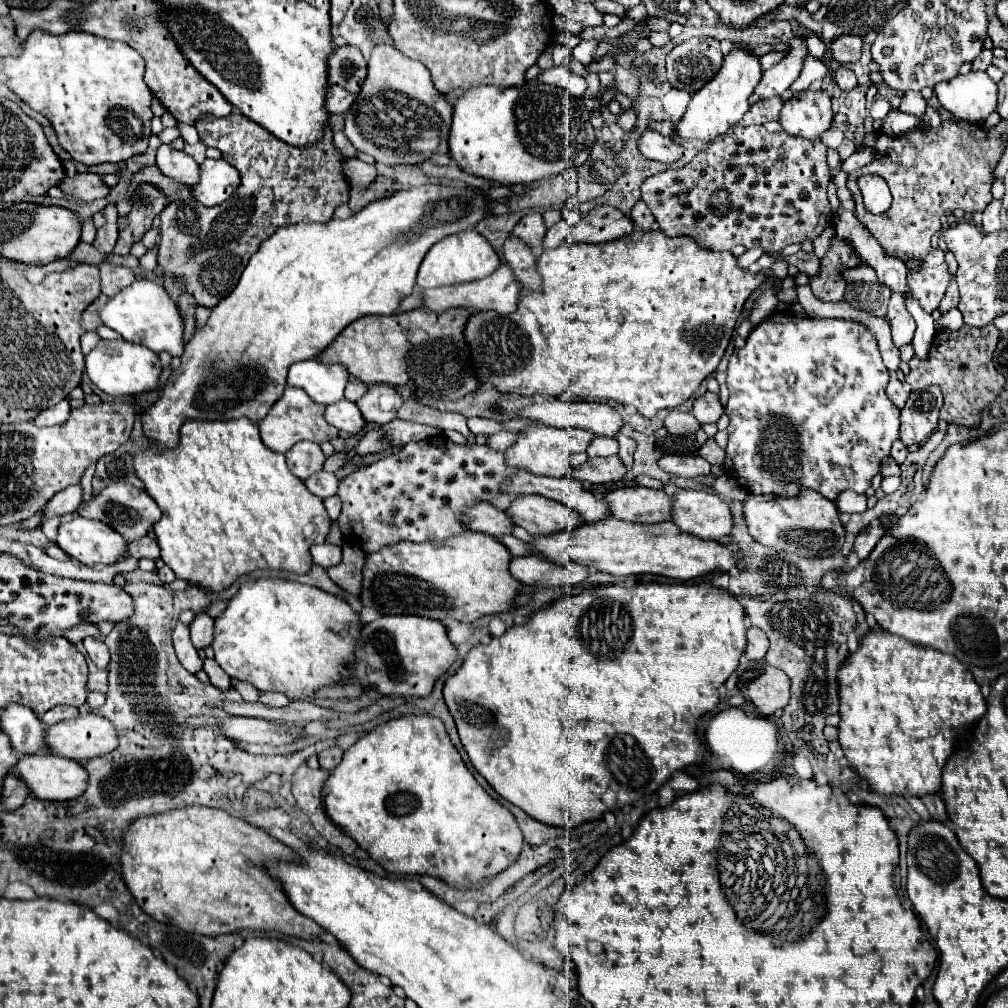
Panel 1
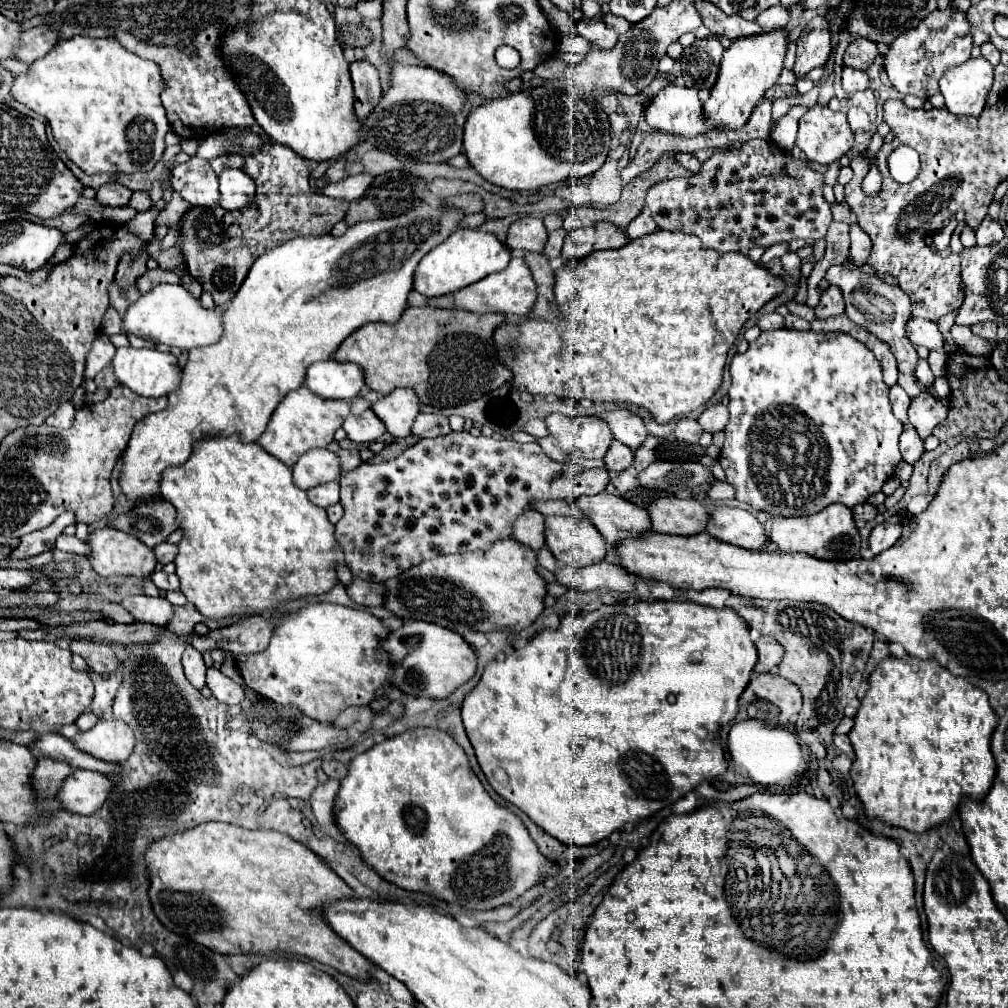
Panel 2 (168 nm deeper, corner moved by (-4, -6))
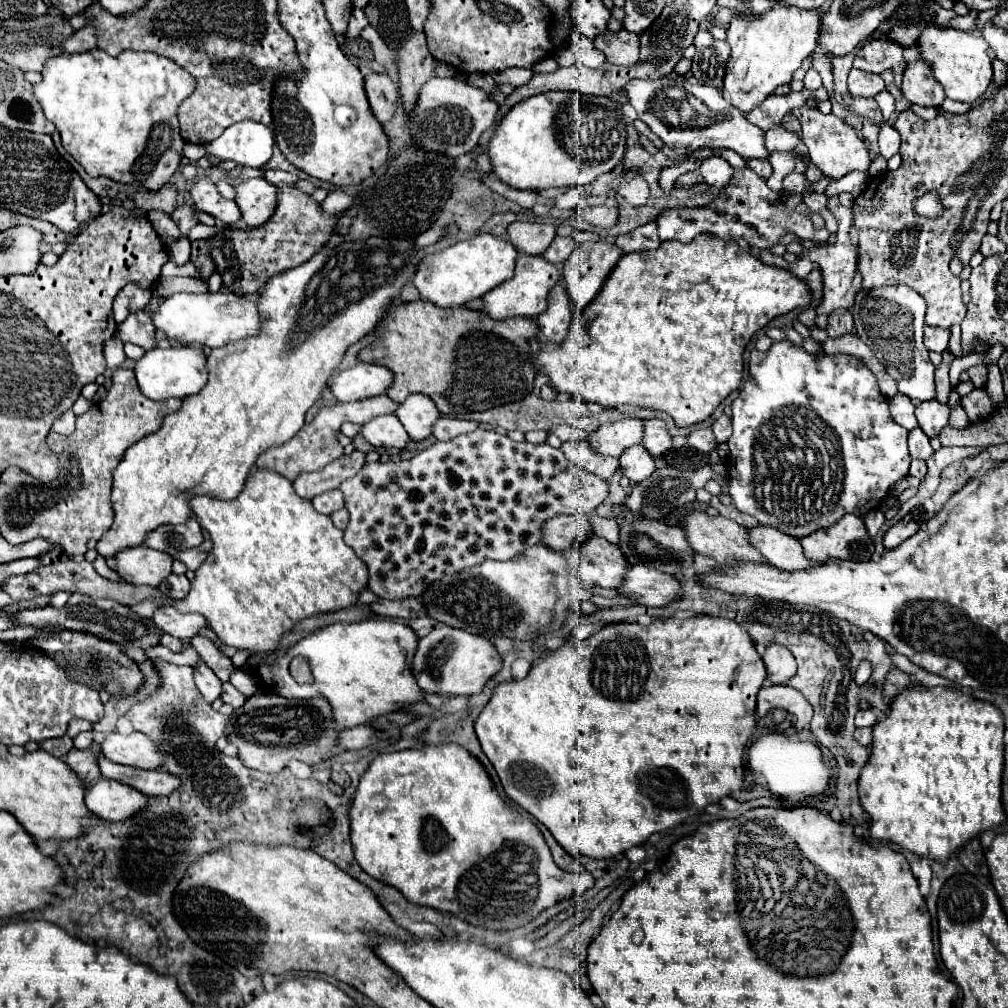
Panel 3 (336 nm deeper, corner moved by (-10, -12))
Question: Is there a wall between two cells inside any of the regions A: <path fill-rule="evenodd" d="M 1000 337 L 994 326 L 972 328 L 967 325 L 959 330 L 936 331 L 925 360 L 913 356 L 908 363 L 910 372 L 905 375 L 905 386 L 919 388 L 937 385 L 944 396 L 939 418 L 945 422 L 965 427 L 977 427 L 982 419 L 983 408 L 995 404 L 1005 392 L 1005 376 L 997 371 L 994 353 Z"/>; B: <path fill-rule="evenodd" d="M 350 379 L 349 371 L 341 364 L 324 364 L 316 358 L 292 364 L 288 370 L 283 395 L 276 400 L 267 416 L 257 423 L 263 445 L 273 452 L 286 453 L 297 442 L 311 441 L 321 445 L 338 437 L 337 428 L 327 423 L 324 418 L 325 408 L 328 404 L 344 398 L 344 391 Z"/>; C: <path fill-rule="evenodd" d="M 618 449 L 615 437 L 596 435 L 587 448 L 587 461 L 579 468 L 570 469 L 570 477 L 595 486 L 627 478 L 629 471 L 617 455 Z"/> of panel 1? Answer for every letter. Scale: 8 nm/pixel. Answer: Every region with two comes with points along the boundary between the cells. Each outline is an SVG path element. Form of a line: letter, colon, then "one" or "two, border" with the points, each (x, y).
A: one
B: two, border (286, 385), (300, 387), (314, 401), (326, 406)
C: two, border (616, 455), (598, 456), (588, 459)

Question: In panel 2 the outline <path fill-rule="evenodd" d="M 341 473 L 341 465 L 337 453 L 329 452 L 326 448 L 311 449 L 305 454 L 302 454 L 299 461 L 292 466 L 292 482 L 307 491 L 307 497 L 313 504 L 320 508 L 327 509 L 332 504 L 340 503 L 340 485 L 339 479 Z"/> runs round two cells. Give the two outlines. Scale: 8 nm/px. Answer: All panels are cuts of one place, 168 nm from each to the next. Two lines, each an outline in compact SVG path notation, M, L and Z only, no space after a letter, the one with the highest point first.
M326 448L307 451L292 466L292 482L304 491L330 481L338 481L341 475L339 456Z
M330 481L320 484L316 488L310 488L307 491L307 497L309 497L310 502L324 509L332 504L340 503L339 481Z

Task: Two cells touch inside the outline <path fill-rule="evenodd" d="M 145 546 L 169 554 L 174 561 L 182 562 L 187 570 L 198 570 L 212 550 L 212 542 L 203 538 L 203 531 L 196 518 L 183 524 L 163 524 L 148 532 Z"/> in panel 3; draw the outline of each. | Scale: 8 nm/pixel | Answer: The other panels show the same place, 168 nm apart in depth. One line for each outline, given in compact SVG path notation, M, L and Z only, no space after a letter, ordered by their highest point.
M191 517L183 524L163 524L148 532L145 546L160 550L171 557L176 552L199 546L204 541L203 531L196 518Z
M208 539L199 546L193 547L182 552L176 552L172 556L174 561L182 562L187 570L198 570L199 565L206 560L208 552L212 550L212 542Z

